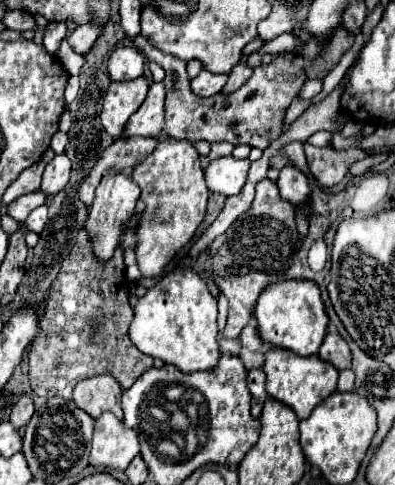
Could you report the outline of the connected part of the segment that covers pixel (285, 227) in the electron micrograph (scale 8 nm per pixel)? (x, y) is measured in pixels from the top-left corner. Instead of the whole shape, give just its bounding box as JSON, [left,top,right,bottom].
[206,178,298,338]

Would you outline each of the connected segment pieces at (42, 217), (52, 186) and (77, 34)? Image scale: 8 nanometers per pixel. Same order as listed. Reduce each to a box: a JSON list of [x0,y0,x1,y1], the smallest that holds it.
[[24,204,48,232],[40,154,70,196],[68,23,101,55]]

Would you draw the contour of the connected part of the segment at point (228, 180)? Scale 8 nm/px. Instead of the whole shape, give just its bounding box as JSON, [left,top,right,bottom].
[204,156,250,196]

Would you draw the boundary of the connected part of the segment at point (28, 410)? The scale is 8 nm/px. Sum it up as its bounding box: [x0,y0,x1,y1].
[10,394,34,428]

